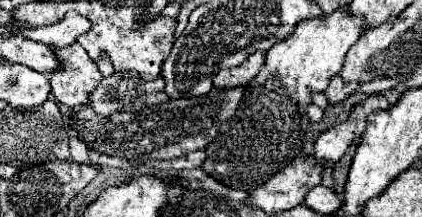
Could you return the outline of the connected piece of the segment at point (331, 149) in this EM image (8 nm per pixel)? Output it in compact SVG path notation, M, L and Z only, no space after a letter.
M369 96L367 100L359 102L343 124L333 126L331 130L323 132L315 140L315 158L335 164L347 152L347 148L359 140L359 136L365 130L367 116L371 112L387 110L387 108L389 108L389 102L385 96Z

